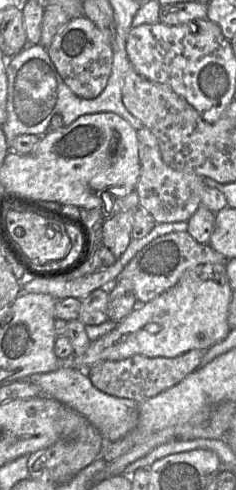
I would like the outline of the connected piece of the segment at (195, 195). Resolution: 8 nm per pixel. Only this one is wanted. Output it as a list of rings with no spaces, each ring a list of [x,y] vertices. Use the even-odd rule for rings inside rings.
[[[148,128],[138,130],[140,175],[136,185],[139,207],[147,210],[157,223],[188,221],[201,205],[204,178],[180,172],[166,165],[162,159],[156,136]]]

